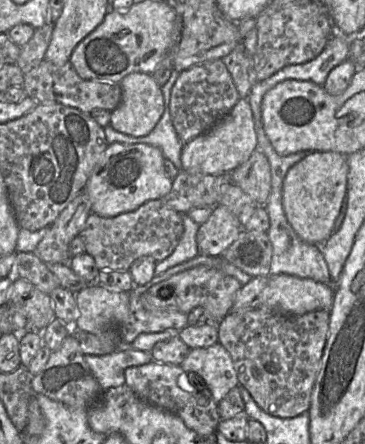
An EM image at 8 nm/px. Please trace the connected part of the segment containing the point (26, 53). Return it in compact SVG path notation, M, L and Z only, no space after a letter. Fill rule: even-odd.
M47 23L43 27L36 29L32 39L21 48L16 65L19 66L24 75L44 61L51 42L53 29L53 23Z

